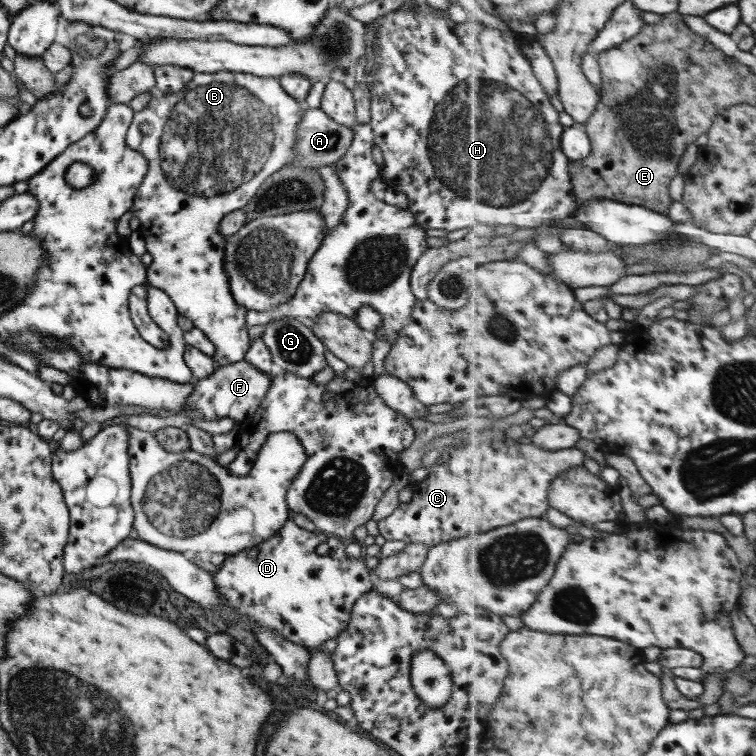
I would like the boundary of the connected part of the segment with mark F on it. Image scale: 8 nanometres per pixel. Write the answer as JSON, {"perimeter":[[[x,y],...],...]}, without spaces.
{"perimeter":[[[244,360],[225,366],[215,366],[213,372],[205,378],[193,381],[193,391],[189,393],[185,406],[187,418],[197,420],[215,420],[217,418],[231,418],[239,421],[249,417],[261,404],[261,399],[269,391],[271,374],[255,370]]]}

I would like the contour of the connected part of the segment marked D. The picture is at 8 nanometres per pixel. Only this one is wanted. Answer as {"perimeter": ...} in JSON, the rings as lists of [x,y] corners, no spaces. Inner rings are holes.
{"perimeter":[[[287,519],[271,538],[261,544],[225,555],[218,571],[211,573],[215,591],[221,595],[223,603],[235,607],[239,615],[247,615],[247,619],[277,631],[287,641],[299,644],[308,651],[321,646],[329,638],[336,638],[346,628],[353,603],[365,592],[372,590],[377,581],[378,576],[365,566],[363,557],[349,558],[345,555],[344,548],[340,537],[319,530],[301,529]],[[320,542],[328,544],[329,551],[325,555],[315,552]]]}

